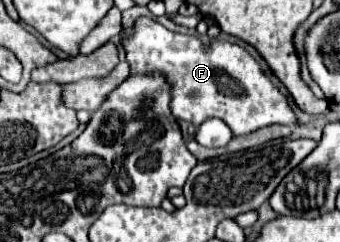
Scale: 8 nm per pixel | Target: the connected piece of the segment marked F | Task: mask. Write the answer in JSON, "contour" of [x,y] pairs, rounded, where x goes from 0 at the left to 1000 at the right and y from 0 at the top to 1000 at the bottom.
{"contour":[[[415,70],[397,95],[397,136],[362,169],[385,302],[479,293],[509,351],[503,450],[515,492],[591,517],[603,492],[656,492],[691,558],[726,558],[785,517],[874,525],[868,459],[850,409],[774,302],[762,252],[715,194],[626,161],[603,186],[574,145],[509,136],[474,95]]]}

